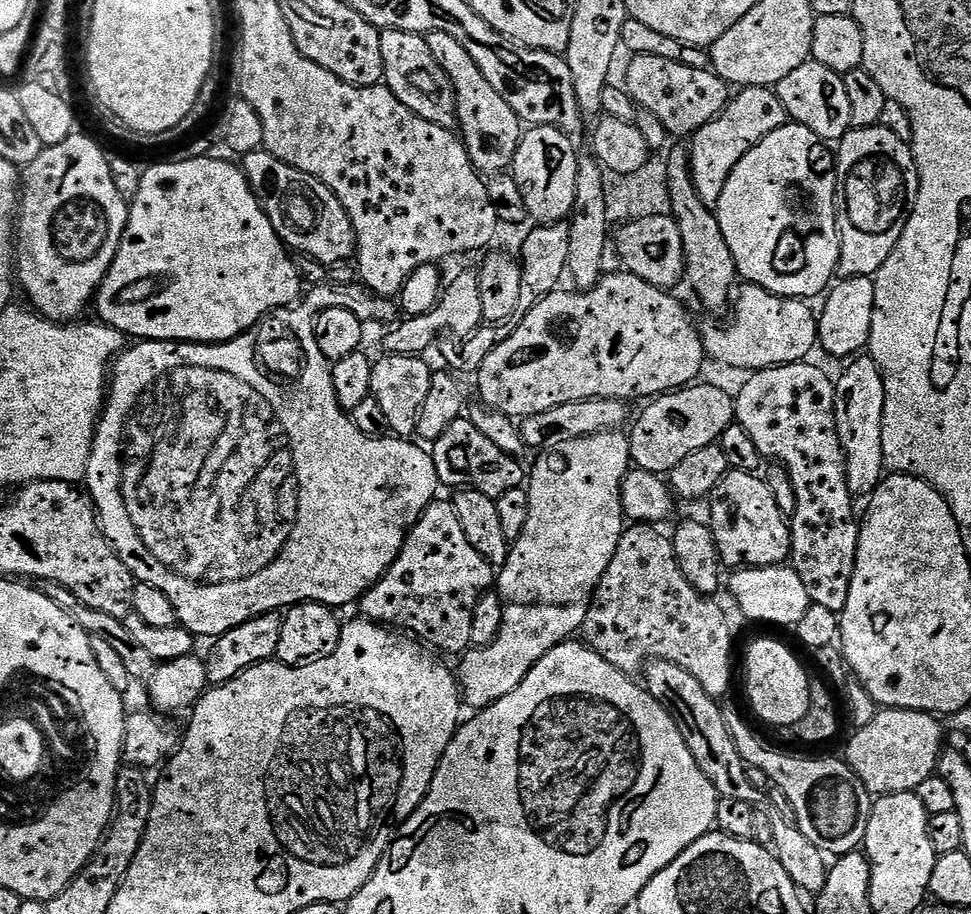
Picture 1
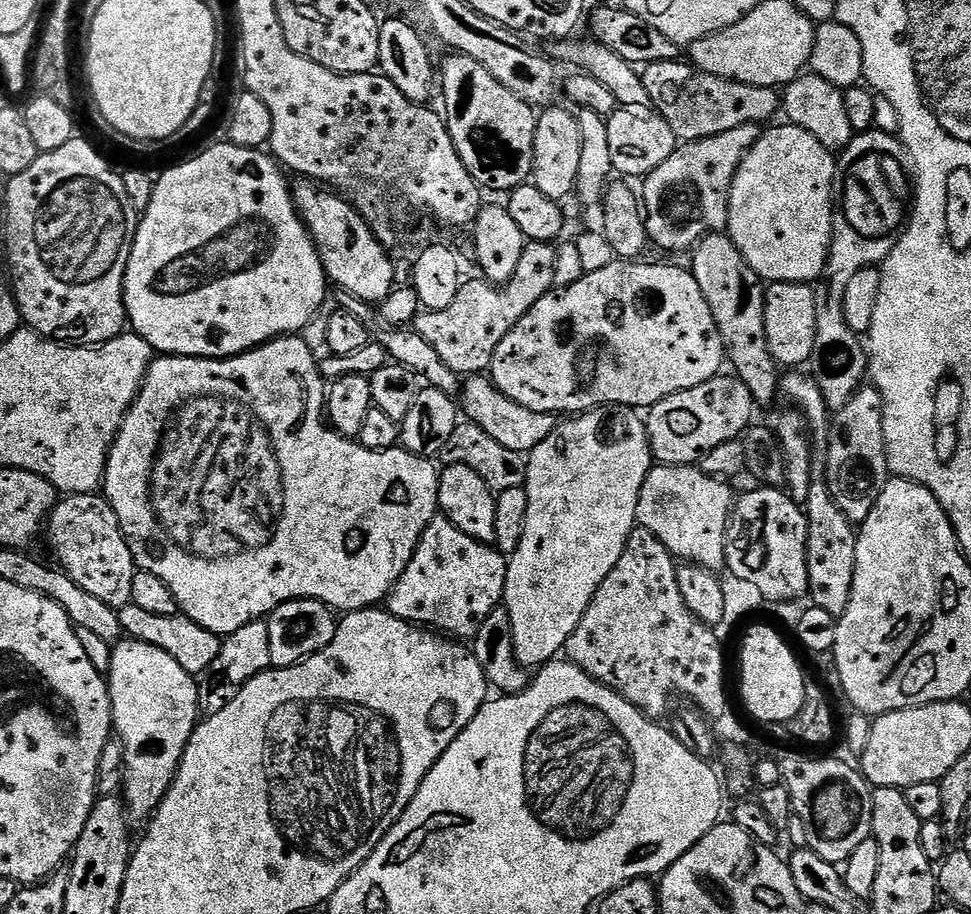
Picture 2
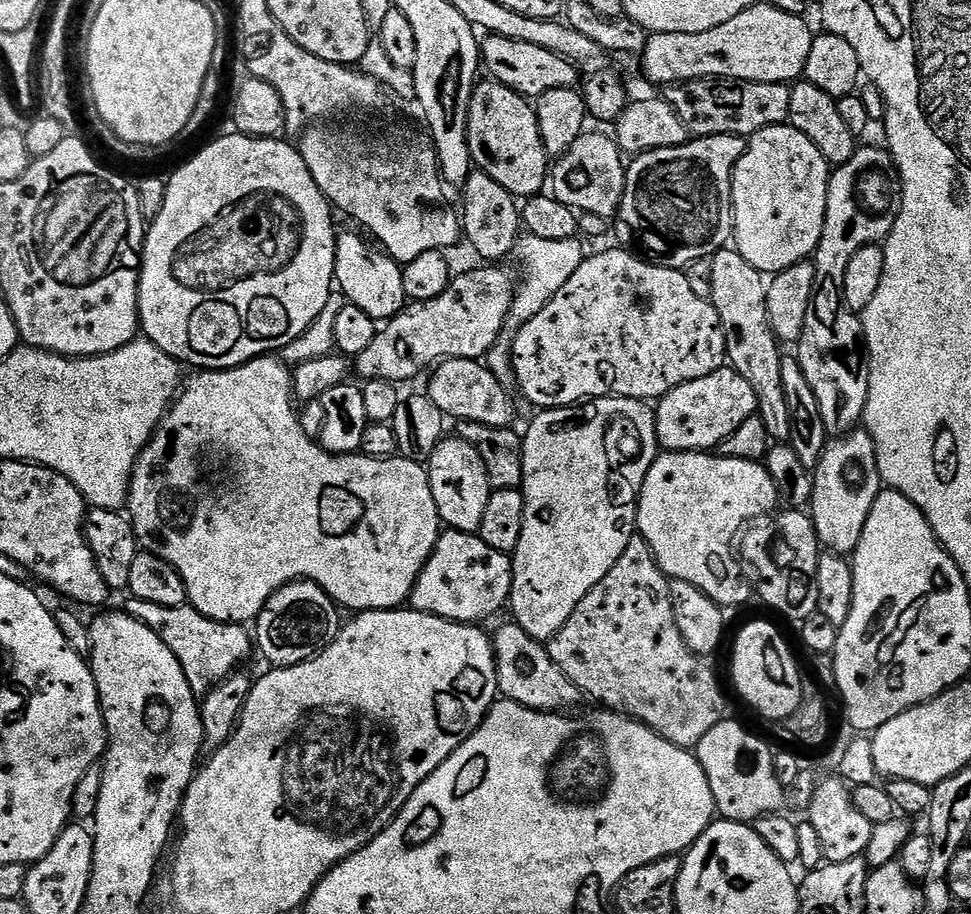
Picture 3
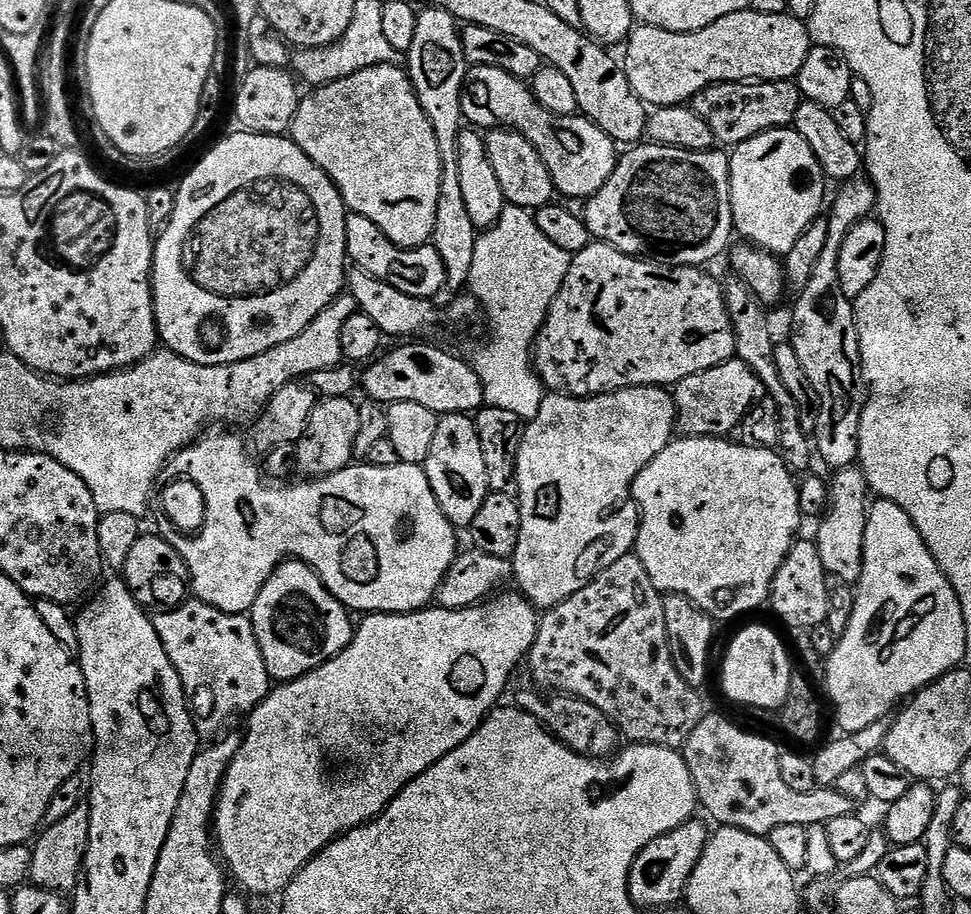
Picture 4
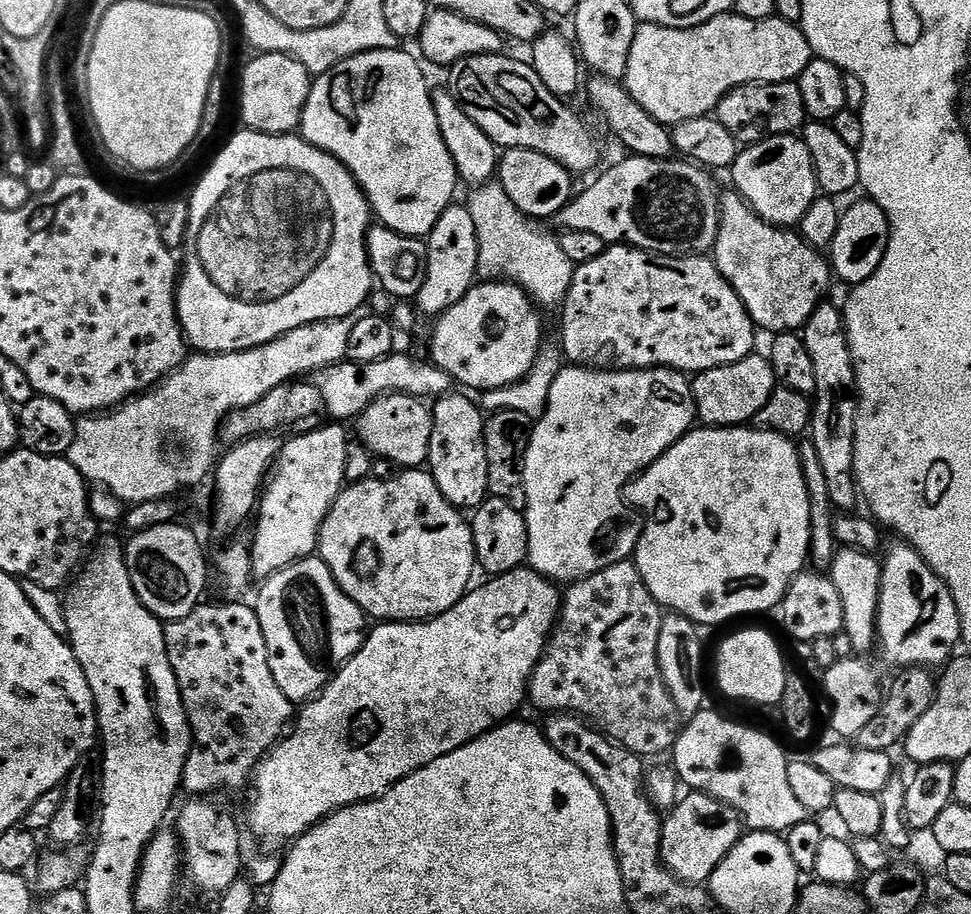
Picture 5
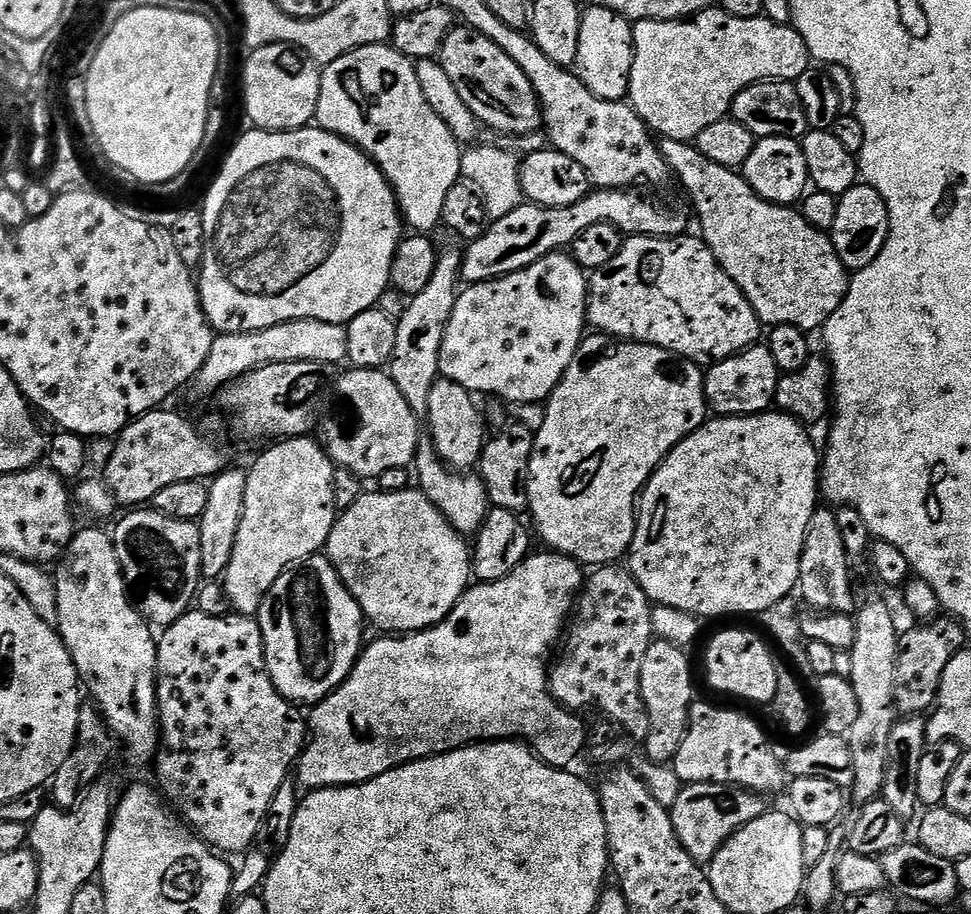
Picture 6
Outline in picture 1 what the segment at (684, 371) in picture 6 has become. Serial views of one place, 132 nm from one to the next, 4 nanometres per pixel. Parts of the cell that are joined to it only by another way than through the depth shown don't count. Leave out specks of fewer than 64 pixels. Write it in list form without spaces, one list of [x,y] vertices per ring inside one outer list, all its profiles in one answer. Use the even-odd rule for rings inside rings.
[[[613,430],[602,434],[590,434],[582,438],[574,438],[562,442],[557,448],[549,448],[539,453],[540,461],[533,468],[530,468],[530,479],[527,481],[528,497],[530,498],[530,518],[526,522],[526,530],[521,534],[520,539],[511,545],[508,554],[508,563],[503,565],[501,574],[498,576],[498,593],[504,607],[504,616],[501,622],[501,630],[496,636],[496,640],[483,649],[477,660],[464,660],[458,667],[458,683],[462,689],[463,699],[472,707],[472,710],[488,708],[495,700],[506,698],[521,684],[530,674],[530,670],[542,659],[550,650],[554,650],[565,640],[575,637],[584,627],[584,619],[588,616],[588,607],[592,605],[592,598],[596,594],[596,588],[600,584],[600,579],[606,574],[614,554],[618,550],[620,540],[624,537],[626,527],[626,517],[624,514],[624,497],[622,489],[625,480],[628,478],[630,469],[633,467],[632,441],[623,431]]]

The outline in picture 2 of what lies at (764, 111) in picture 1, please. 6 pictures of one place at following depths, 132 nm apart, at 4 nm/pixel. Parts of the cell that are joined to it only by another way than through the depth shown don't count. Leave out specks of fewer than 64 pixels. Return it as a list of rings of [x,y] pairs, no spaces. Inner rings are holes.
[[[747,124],[738,126],[738,130],[726,130],[726,134],[714,138],[681,143],[662,166],[643,177],[642,211],[649,241],[668,252],[680,252],[683,248],[691,249],[706,236],[723,233],[728,226],[728,195],[736,177],[736,167],[744,161],[745,152],[760,141],[761,135],[761,125]]]

